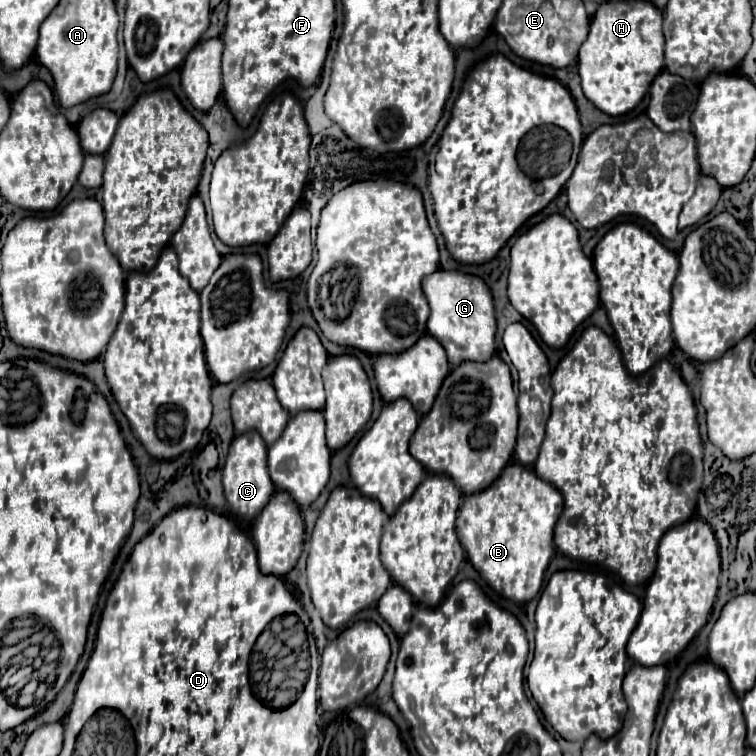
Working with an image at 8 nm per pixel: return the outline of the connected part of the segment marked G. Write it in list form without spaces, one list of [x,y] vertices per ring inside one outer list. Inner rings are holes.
[[[437,270],[425,276],[423,292],[431,306],[427,330],[445,348],[451,366],[463,364],[465,360],[485,362],[495,354],[495,306],[491,292],[481,278],[463,272]]]

